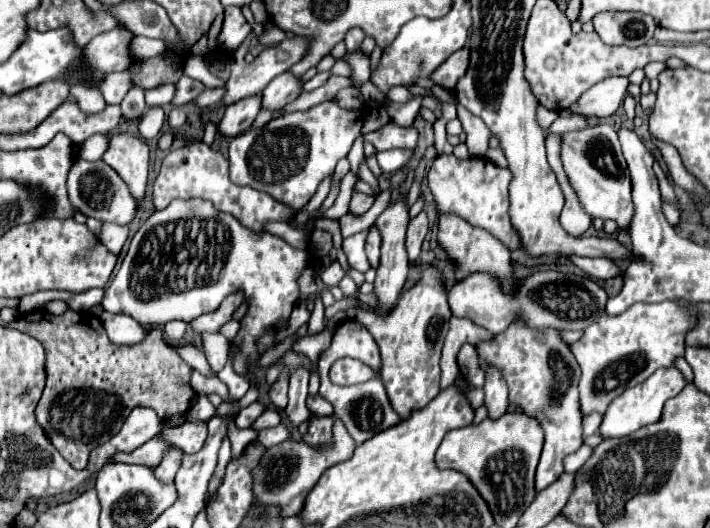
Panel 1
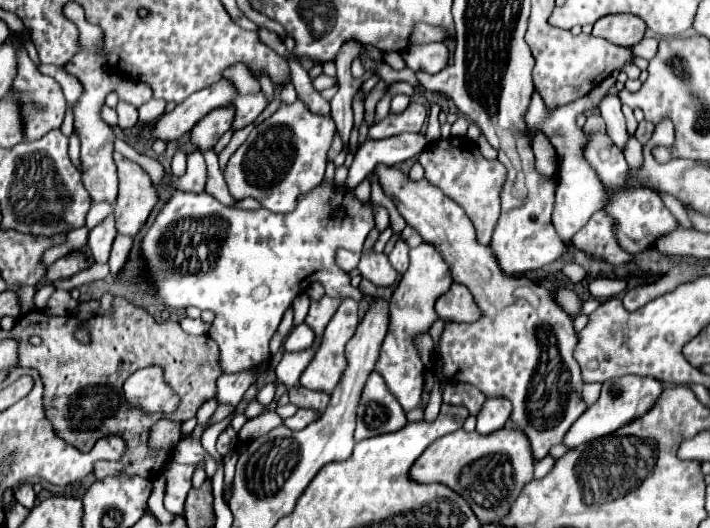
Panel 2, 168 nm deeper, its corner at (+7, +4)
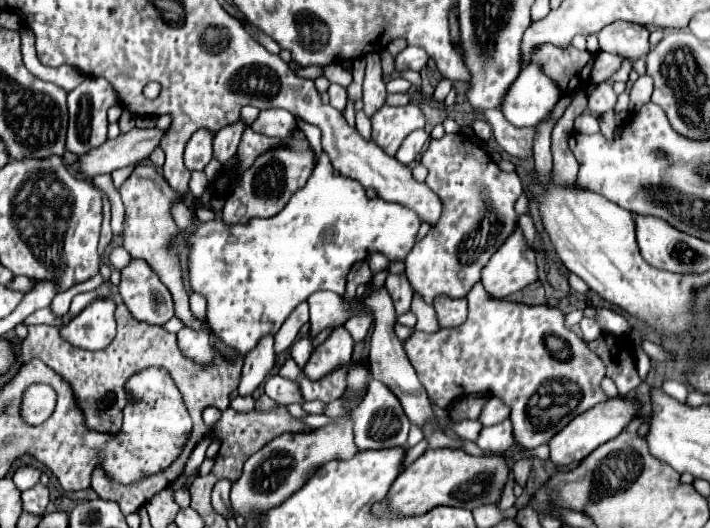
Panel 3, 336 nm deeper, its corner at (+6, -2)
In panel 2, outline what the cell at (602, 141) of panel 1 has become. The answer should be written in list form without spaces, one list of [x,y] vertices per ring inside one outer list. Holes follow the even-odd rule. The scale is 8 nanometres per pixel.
[[[593,113],[587,117],[587,123],[583,125],[583,133],[587,137],[585,149],[581,149],[583,159],[593,167],[597,173],[601,185],[605,185],[607,201],[603,205],[603,211],[613,217],[615,221],[615,239],[621,249],[627,253],[635,251],[645,251],[651,243],[657,241],[657,237],[669,233],[671,229],[677,227],[675,217],[669,213],[669,209],[663,205],[663,201],[647,187],[643,185],[633,185],[631,175],[629,175],[629,165],[623,157],[623,153],[609,141],[605,133],[605,123],[599,113]]]

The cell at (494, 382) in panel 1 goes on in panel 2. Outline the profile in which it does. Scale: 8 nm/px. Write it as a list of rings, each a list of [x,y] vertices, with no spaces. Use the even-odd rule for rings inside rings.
[[[487,397],[479,415],[477,415],[477,431],[487,435],[501,429],[511,415],[511,403],[505,397]]]

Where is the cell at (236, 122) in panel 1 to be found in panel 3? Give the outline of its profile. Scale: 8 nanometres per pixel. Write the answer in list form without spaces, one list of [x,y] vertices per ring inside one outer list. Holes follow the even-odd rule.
[[[196,131],[186,145],[184,165],[190,171],[202,171],[212,159],[212,135],[210,131]]]

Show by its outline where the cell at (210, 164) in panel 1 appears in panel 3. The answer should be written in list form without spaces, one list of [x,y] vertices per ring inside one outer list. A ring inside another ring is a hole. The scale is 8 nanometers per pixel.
[[[194,171],[192,173],[192,179],[190,179],[190,193],[194,197],[200,197],[208,187],[208,179],[204,175],[204,171]]]

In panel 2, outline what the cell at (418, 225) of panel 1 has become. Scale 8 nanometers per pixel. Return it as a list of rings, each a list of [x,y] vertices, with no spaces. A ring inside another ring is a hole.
[[[403,239],[395,243],[393,251],[389,253],[389,261],[399,273],[407,271],[407,267],[409,267],[409,245]]]

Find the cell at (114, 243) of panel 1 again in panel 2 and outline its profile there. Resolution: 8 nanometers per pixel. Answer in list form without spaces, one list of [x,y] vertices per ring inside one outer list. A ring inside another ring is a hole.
[[[117,235],[115,237],[115,241],[113,241],[113,247],[111,247],[111,255],[109,255],[109,267],[111,267],[111,273],[117,273],[121,267],[123,267],[123,263],[125,263],[125,259],[127,259],[127,255],[129,255],[129,249],[131,249],[131,237],[129,235]]]

